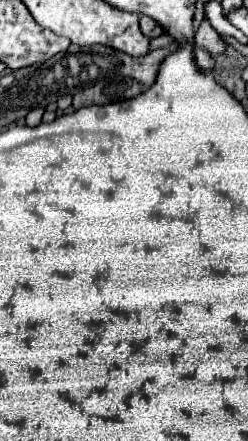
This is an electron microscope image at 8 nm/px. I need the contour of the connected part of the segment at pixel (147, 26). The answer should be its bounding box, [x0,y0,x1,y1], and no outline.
[141,16,165,38]

